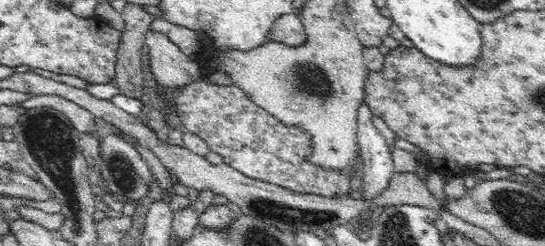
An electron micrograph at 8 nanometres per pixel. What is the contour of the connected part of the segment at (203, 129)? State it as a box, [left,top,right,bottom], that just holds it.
[175,81,351,197]

